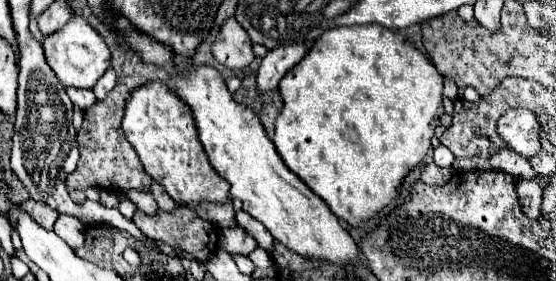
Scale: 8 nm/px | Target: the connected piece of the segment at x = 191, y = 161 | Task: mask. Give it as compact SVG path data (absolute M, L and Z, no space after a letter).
M146 82L144 86L132 90L124 118L122 130L126 140L134 146L146 174L164 186L174 202L180 206L194 208L200 202L218 202L228 200L228 180L224 180L208 162L204 148L198 140L192 112L188 106L162 82Z

